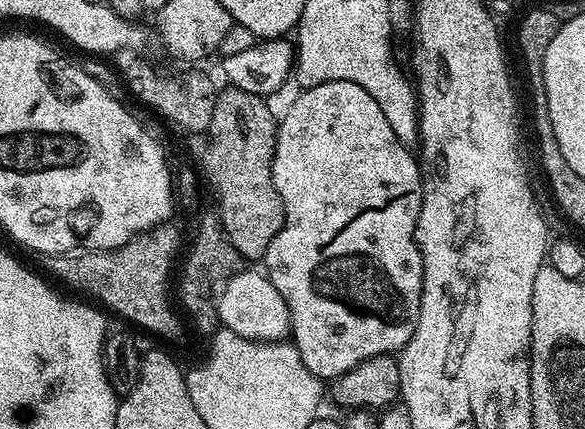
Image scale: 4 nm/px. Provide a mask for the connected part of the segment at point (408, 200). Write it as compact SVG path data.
M334 80L301 89L297 94L288 115L279 119L276 151L272 161L272 179L284 201L284 227L270 244L262 262L263 265L268 265L268 279L274 284L274 288L278 288L282 300L286 300L288 305L292 321L290 338L302 356L302 364L310 368L315 378L335 380L374 356L395 355L403 350L410 336L414 336L420 315L420 297L424 291L424 264L416 243L416 225L424 203L424 175L417 155L404 145L402 138L394 134L390 121L386 120L385 113L378 106L378 101L374 100L374 96L370 96L361 84L351 83L350 80Z

